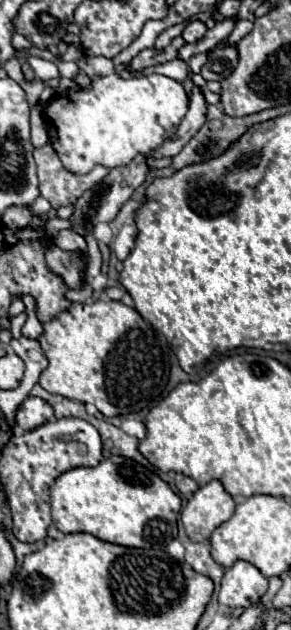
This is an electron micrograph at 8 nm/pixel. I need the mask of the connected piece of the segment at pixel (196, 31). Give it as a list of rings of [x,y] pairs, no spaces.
[[[196,21],[196,23],[186,25],[186,29],[182,31],[182,37],[184,37],[186,43],[194,43],[194,41],[198,41],[204,33],[206,33],[206,25],[200,23],[200,21]]]

